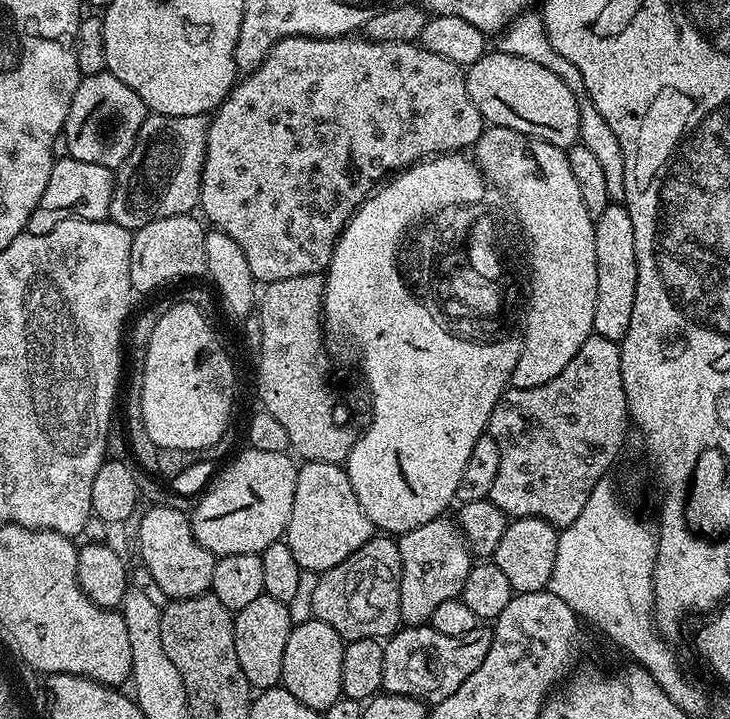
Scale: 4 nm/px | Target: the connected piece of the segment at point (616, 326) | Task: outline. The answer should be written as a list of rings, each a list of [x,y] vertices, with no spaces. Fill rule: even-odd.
[[[610,202],[602,214],[594,217],[594,254],[598,262],[598,298],[594,302],[595,335],[623,340],[626,330],[630,330],[630,314],[634,314],[634,290],[638,290],[638,258],[634,254],[634,222],[630,222],[627,207],[620,202]]]

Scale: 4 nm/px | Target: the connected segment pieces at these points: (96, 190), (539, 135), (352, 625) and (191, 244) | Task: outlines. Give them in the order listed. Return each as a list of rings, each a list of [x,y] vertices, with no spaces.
[[[71,158],[57,159],[50,170],[50,182],[46,182],[46,190],[42,190],[42,198],[38,198],[38,206],[34,206],[34,214],[28,219],[27,235],[50,234],[64,220],[109,219],[113,183],[111,168]]]
[[[499,50],[485,51],[484,56],[478,62],[467,65],[466,68],[466,86],[470,90],[470,98],[474,102],[474,106],[478,106],[478,110],[484,116],[485,121],[489,125],[497,128],[509,128],[510,130],[518,130],[522,134],[531,136],[533,140],[541,140],[550,146],[558,146],[562,149],[569,149],[573,144],[577,143],[580,138],[580,103],[578,101],[577,93],[570,90],[570,86],[566,86],[566,82],[562,82],[562,78],[558,78],[558,74],[554,74],[554,70],[546,70],[546,66],[538,66],[538,62],[530,62],[521,56],[514,54],[506,54]]]
[[[376,534],[350,558],[330,570],[319,573],[314,586],[312,614],[315,619],[334,626],[346,642],[358,638],[380,640],[401,627],[400,575],[402,558],[399,543],[391,535]]]
[[[189,214],[187,216],[171,216],[170,218],[158,218],[154,222],[150,222],[146,226],[135,229],[132,237],[132,249],[130,250],[130,282],[132,283],[133,289],[137,293],[140,292],[152,292],[155,288],[160,288],[163,284],[168,284],[171,280],[180,280],[183,276],[201,276],[205,275],[206,269],[204,266],[204,234],[206,231],[205,225],[201,223],[199,219],[195,220],[195,215]]]

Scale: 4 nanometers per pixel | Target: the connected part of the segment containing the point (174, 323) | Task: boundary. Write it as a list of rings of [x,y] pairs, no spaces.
[[[176,304],[165,307],[162,318],[158,318],[158,326],[154,326],[154,334],[150,334],[150,342],[146,350],[146,362],[144,371],[139,377],[140,380],[140,420],[144,423],[143,435],[159,448],[173,448],[174,450],[186,450],[197,454],[203,453],[203,448],[212,448],[224,436],[224,431],[228,428],[228,419],[232,416],[232,399],[236,396],[236,368],[232,365],[230,357],[224,353],[224,348],[220,345],[220,340],[216,337],[214,329],[208,325],[208,320],[192,304]]]

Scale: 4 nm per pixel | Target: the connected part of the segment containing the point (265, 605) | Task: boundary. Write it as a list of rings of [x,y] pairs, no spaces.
[[[263,595],[254,598],[234,616],[234,650],[238,654],[238,666],[246,674],[246,682],[254,690],[275,688],[282,681],[282,658],[286,655],[286,641],[293,630],[288,605],[278,598]]]

